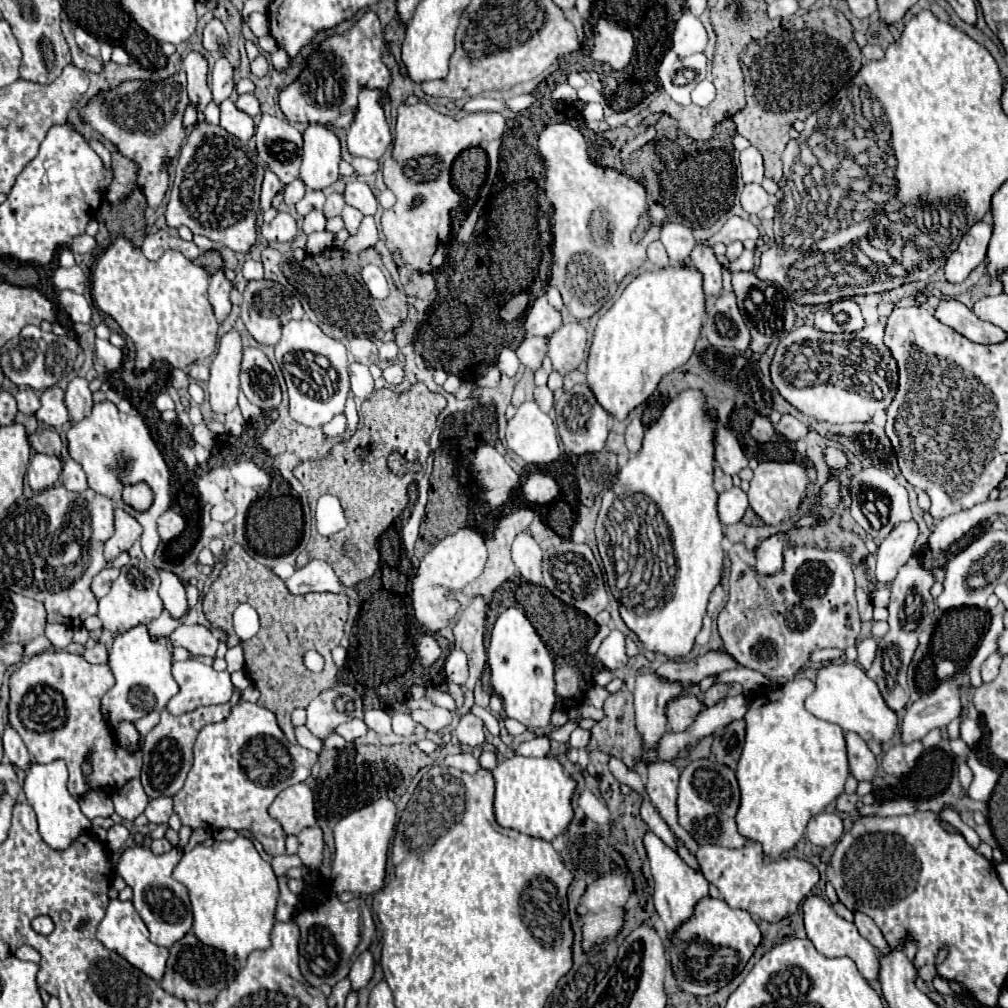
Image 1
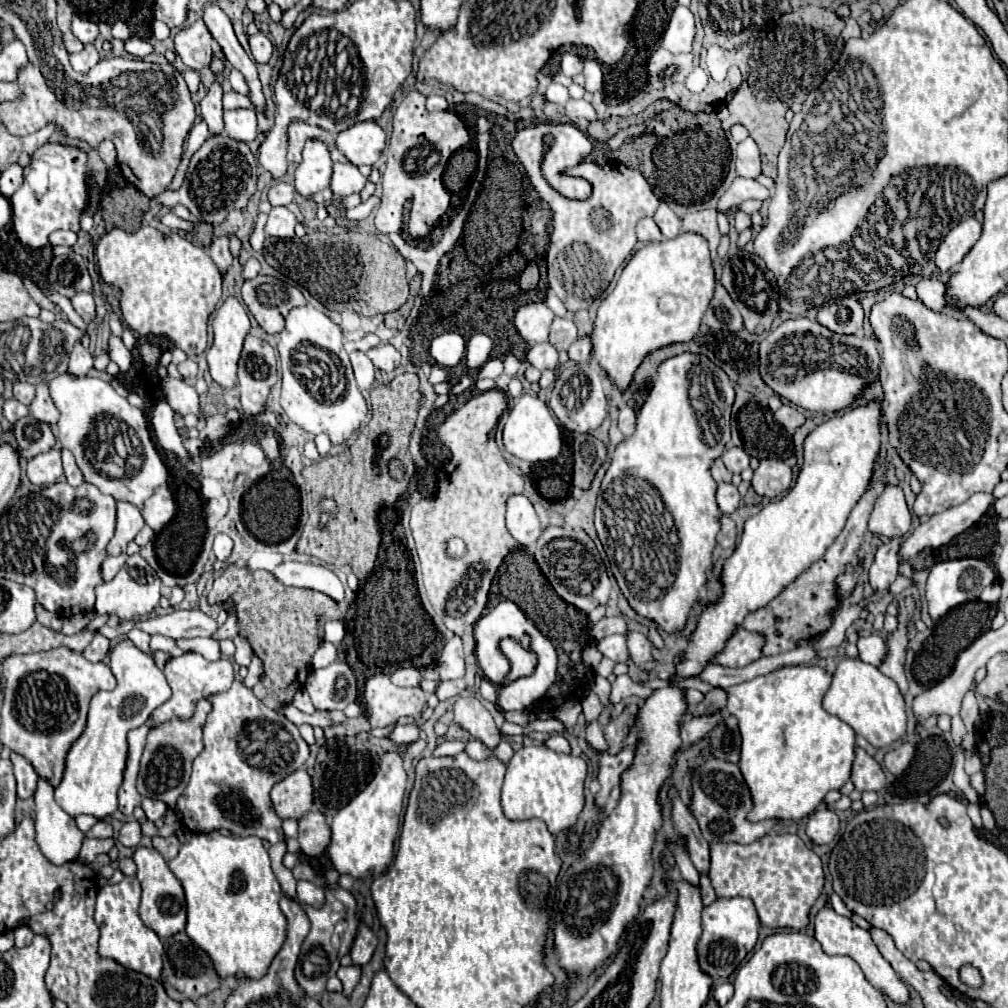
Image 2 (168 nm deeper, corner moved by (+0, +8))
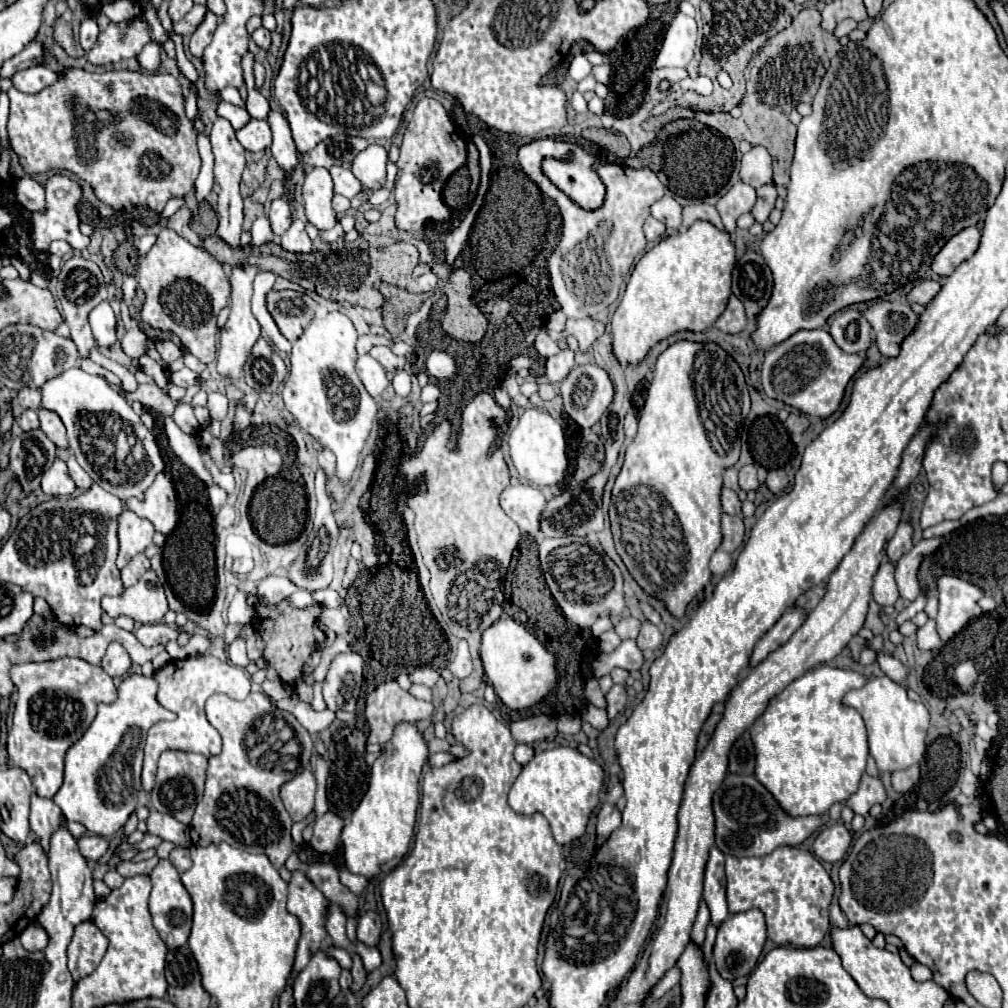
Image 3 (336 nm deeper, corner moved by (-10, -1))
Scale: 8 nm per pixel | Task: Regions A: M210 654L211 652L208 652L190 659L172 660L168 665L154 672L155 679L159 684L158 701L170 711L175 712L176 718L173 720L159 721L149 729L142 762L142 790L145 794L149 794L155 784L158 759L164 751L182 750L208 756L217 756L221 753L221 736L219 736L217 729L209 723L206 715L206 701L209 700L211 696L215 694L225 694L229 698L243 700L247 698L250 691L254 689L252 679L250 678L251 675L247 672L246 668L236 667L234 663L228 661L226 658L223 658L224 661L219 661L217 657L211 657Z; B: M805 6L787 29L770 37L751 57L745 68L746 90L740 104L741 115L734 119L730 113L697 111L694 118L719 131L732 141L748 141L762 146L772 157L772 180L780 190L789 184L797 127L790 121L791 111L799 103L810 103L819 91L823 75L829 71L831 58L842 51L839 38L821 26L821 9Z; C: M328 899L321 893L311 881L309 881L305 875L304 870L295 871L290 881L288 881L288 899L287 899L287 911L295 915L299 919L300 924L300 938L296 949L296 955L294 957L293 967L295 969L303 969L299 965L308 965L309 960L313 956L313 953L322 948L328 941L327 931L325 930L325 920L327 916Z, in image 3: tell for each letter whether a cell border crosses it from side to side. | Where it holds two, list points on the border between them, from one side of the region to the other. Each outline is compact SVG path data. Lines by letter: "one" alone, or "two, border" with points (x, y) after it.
A: one
B: one
C: one

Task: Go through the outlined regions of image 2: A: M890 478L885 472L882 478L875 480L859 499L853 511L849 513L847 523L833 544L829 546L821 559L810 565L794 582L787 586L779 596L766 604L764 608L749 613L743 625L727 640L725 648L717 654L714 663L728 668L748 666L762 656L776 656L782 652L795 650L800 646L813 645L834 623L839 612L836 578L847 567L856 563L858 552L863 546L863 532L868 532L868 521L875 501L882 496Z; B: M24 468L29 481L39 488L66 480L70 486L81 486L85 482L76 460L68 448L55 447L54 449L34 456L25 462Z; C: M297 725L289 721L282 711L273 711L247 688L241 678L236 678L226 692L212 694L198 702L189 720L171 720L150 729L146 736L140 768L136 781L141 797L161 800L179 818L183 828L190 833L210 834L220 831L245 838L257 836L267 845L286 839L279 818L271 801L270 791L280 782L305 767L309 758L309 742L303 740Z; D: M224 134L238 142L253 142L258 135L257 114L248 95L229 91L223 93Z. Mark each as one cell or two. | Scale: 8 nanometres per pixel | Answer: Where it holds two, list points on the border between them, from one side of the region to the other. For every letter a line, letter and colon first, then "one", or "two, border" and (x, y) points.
A: two, border (739, 627), (758, 631), (762, 635), (764, 638), (762, 653), (764, 655)
B: two, border (60, 448), (61, 464), (63, 479)
C: two, border (206, 698), (210, 709), (201, 728), (203, 747), (191, 762), (189, 779), (172, 810)
D: two, border (251, 108), (231, 108), (224, 111)

